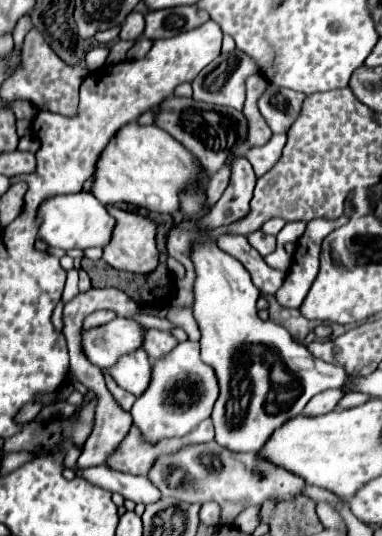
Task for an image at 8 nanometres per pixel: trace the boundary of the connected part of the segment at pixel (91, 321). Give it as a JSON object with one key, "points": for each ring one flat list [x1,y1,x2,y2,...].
{"points":[[89,314,83,322,83,328,89,330,89,328,95,328,95,326,101,326,101,324,107,324,115,318,115,314]]}

